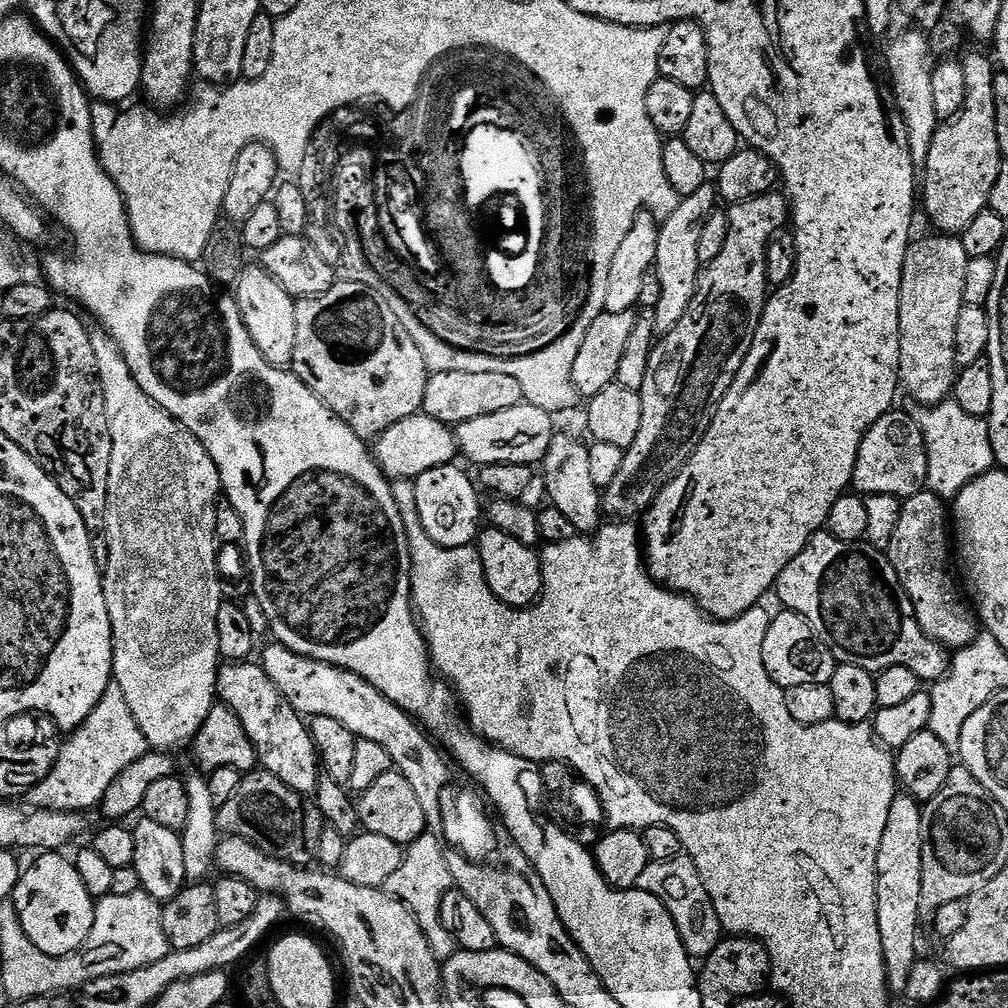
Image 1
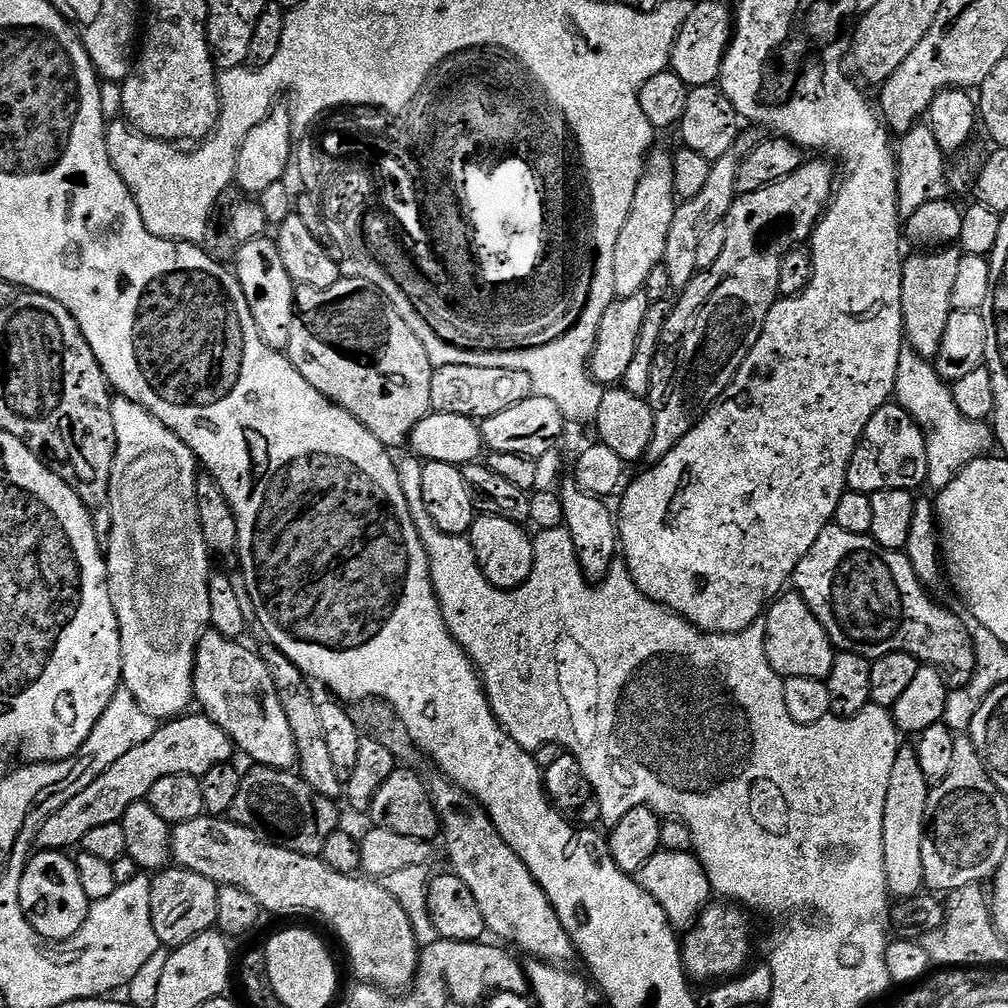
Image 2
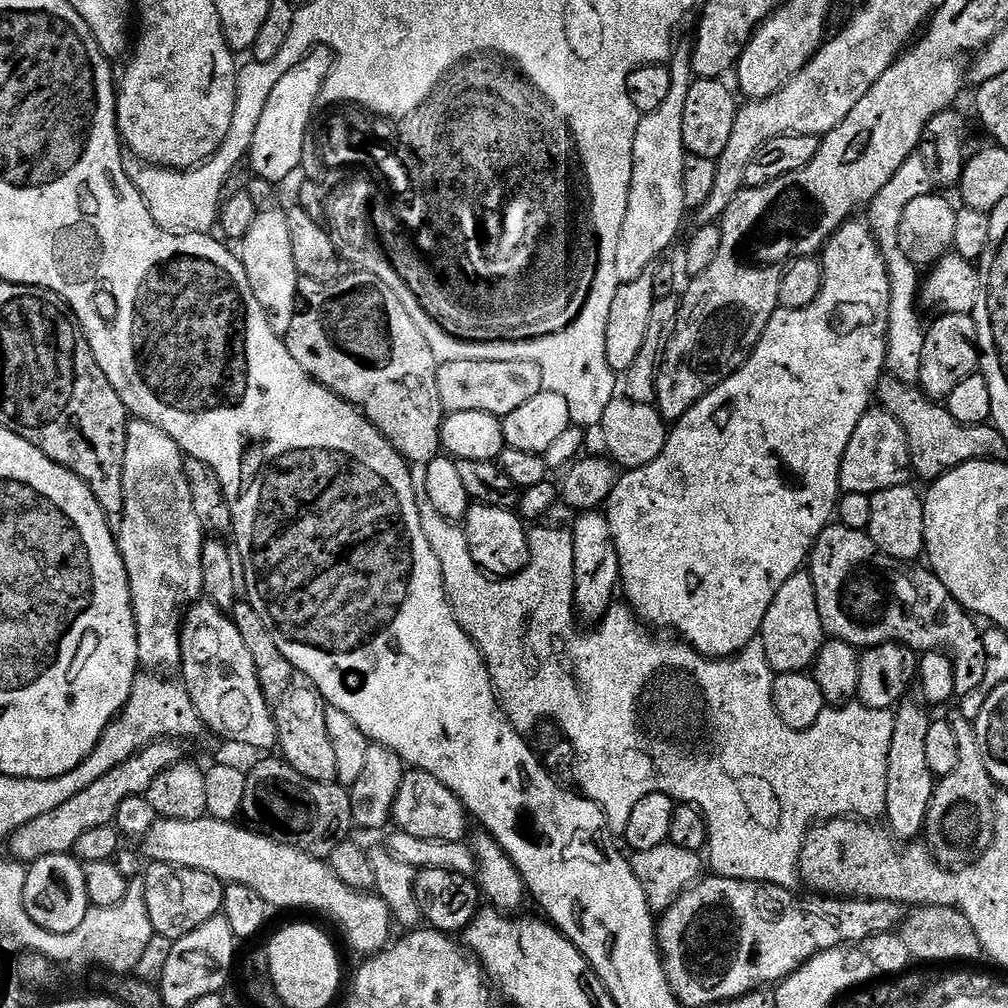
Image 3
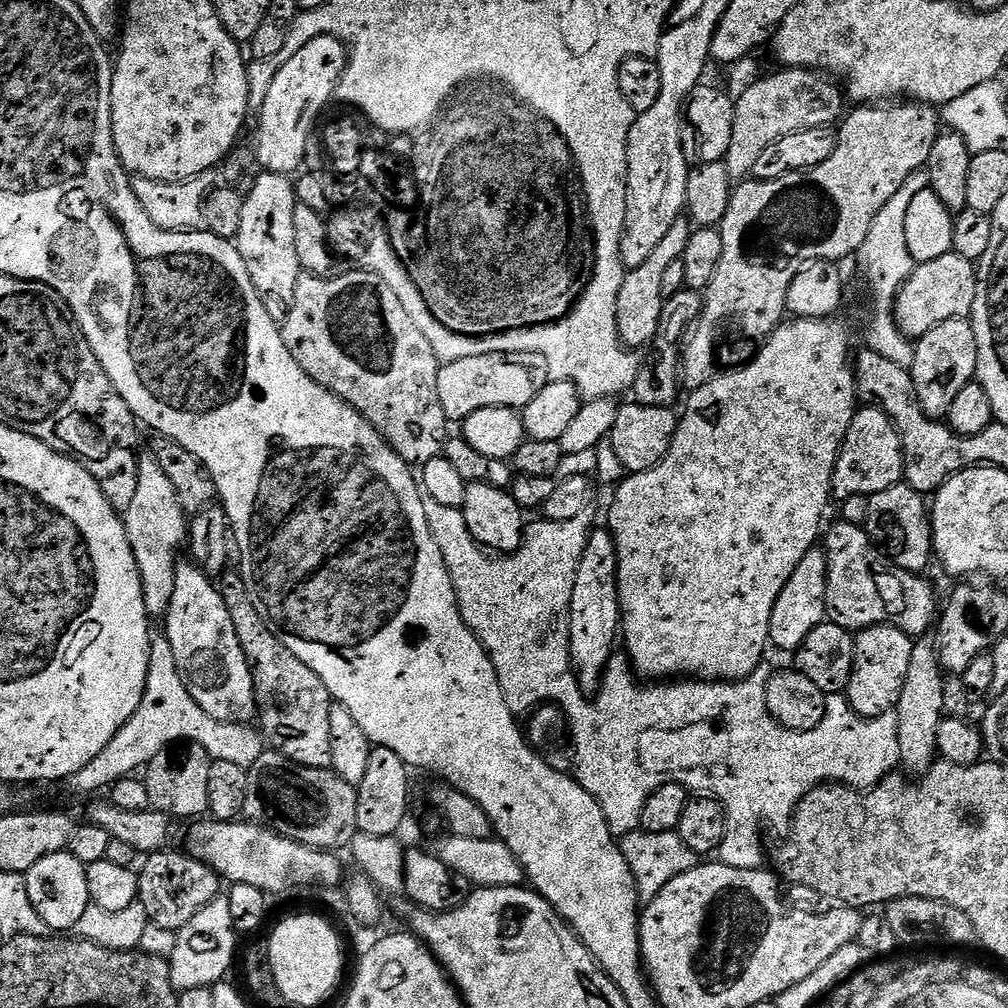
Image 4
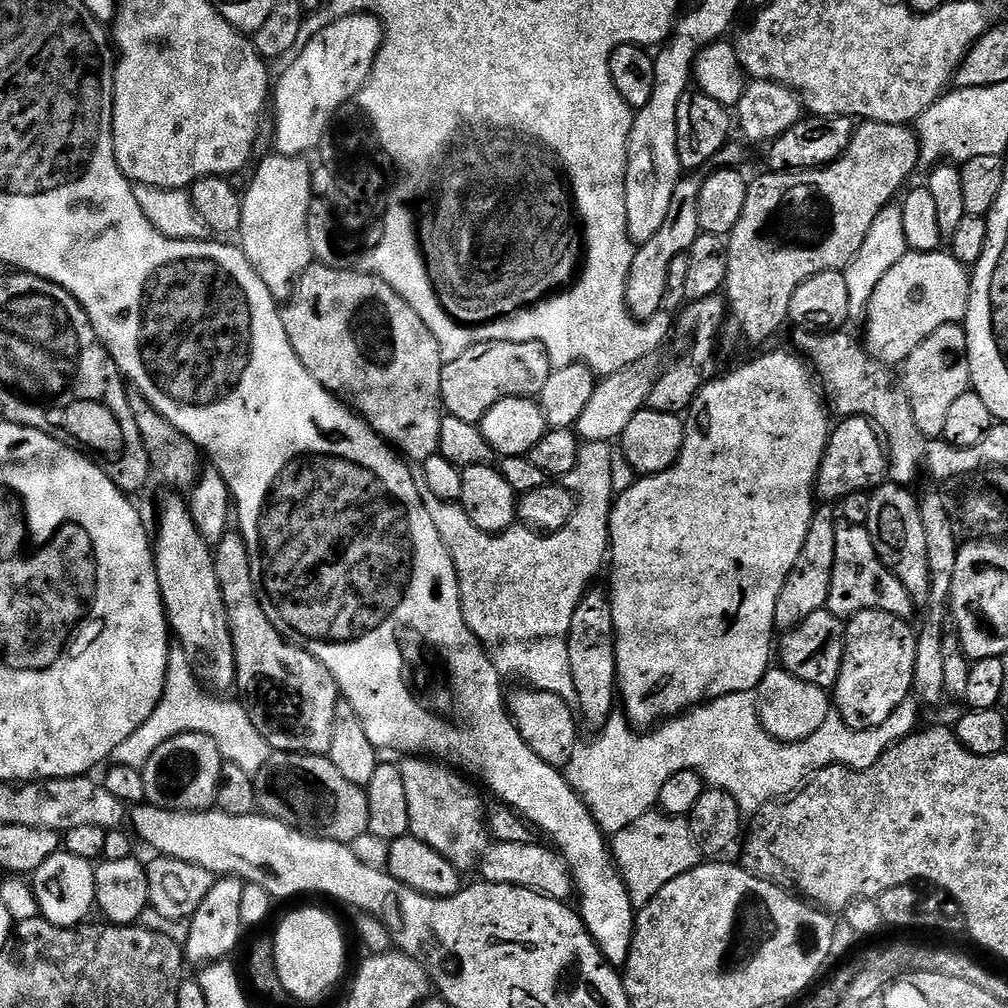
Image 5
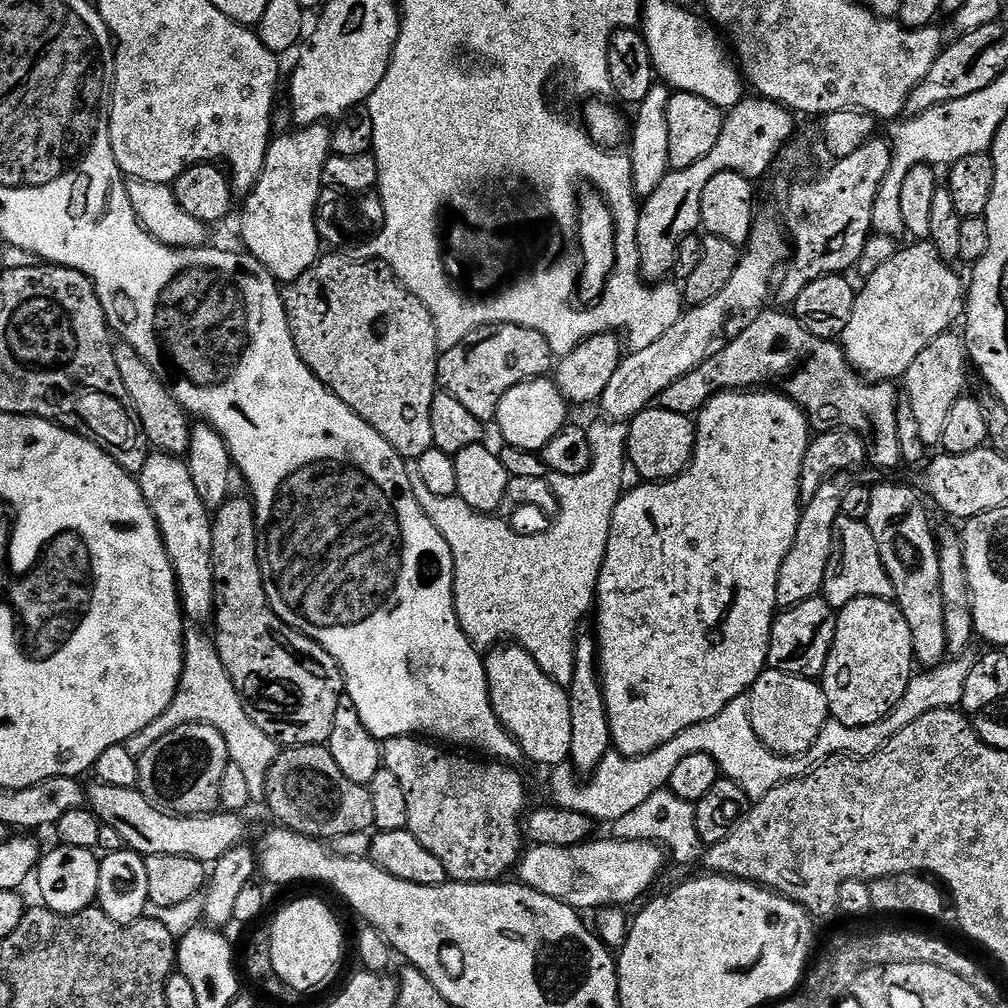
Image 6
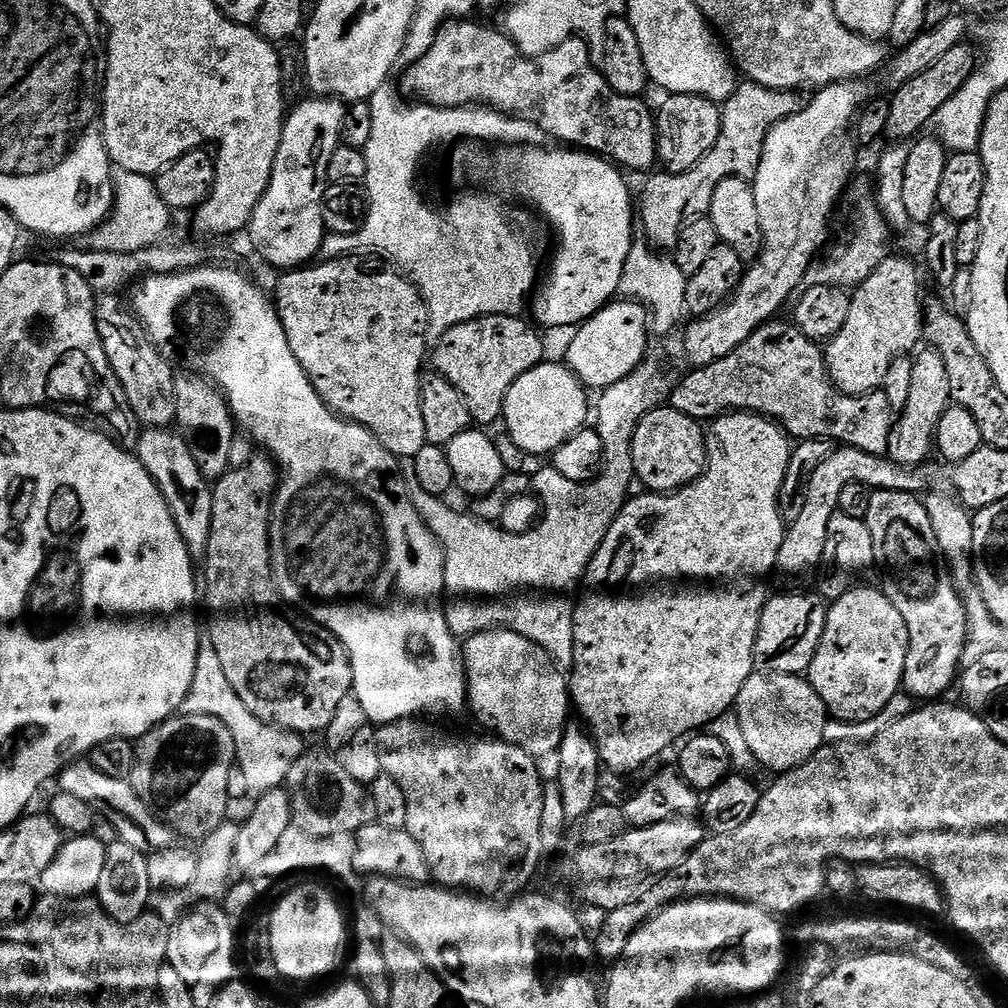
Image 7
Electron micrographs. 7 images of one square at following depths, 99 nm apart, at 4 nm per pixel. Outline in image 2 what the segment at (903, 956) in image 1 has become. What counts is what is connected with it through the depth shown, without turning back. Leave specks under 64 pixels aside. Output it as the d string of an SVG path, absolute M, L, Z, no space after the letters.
M900 747L898 756L894 758L894 770L890 773L890 786L886 790L886 814L882 818L882 854L886 866L886 882L889 893L896 898L919 896L925 887L922 846L929 791L930 785L922 774L915 747Z

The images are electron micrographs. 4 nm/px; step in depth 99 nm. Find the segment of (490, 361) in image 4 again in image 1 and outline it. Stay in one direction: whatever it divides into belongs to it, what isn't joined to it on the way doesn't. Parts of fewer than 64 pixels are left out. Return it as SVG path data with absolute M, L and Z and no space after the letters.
M462 370L433 372L426 382L426 398L423 415L438 422L455 426L470 422L470 418L482 418L486 414L498 414L498 410L510 410L510 406L525 403L522 386L518 386L510 374L473 374Z

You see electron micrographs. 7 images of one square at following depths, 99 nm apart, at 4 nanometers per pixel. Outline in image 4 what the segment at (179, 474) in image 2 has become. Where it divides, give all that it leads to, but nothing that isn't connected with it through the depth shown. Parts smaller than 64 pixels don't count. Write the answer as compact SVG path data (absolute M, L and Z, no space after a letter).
M150 454L140 456L138 490L128 509L123 512L122 519L134 550L134 560L138 562L148 615L152 618L163 617L170 606L170 598L174 596L176 565L181 559L180 547L183 549L188 539L190 520L184 515L182 502L178 502L178 494L174 494L170 478L166 478L162 466L158 466Z

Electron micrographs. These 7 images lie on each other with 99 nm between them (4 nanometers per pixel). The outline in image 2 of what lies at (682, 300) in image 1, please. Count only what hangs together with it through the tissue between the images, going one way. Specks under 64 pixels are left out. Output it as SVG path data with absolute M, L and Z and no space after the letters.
M745 131L736 139L736 145L722 158L712 161L710 178L704 183L698 198L677 203L674 222L670 222L670 238L666 238L666 250L664 251L663 264L666 266L666 274L670 274L670 282L673 289L682 290L691 282L698 271L698 245L705 236L710 226L718 226L728 219L728 211L732 201L736 199L736 179L738 178L738 166L741 159L758 143L758 136Z

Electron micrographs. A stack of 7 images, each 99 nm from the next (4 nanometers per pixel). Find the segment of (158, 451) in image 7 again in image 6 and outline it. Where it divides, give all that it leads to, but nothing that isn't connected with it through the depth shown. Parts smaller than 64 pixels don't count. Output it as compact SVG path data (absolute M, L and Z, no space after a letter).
M153 451L138 473L138 483L156 519L166 554L176 575L176 593L180 596L180 611L192 622L211 621L214 616L214 570L212 569L213 513L198 498L198 489L190 478L187 463L181 457Z

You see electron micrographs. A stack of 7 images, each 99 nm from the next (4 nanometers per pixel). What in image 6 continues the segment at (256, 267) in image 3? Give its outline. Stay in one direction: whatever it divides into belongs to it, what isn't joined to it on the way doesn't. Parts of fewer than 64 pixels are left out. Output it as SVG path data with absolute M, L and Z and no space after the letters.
M324 122L300 126L277 135L269 143L258 182L247 193L244 217L240 220L243 247L281 285L287 286L298 279L321 255L316 203L324 180L324 164L331 152L332 130Z

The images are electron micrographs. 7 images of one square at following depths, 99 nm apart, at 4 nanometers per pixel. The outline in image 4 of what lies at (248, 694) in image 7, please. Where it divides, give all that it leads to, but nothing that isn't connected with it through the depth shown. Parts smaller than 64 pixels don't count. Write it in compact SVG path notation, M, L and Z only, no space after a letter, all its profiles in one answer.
M229 570L219 577L218 587L222 594L222 602L226 602L226 610L230 610L230 622L234 622L234 634L238 634L238 642L248 659L252 671L252 681L256 691L256 711L258 713L258 727L267 743L275 751L282 753L286 758L298 762L302 766L311 768L331 768L330 758L330 706L332 695L326 690L322 678L306 666L268 629L266 622L254 610L254 602L250 602L250 594L246 594L246 582L242 582L239 571Z

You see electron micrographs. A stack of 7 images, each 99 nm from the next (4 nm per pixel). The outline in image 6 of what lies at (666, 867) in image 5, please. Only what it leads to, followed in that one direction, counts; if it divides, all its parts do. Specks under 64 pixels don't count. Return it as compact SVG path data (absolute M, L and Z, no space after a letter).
M661 790L650 794L642 806L630 810L623 818L612 820L611 835L618 840L641 840L651 844L659 844L669 857L672 856L677 865L689 866L694 860L699 861L702 856L702 845L698 838L698 822L696 821L696 805L693 801L678 798L670 790Z

